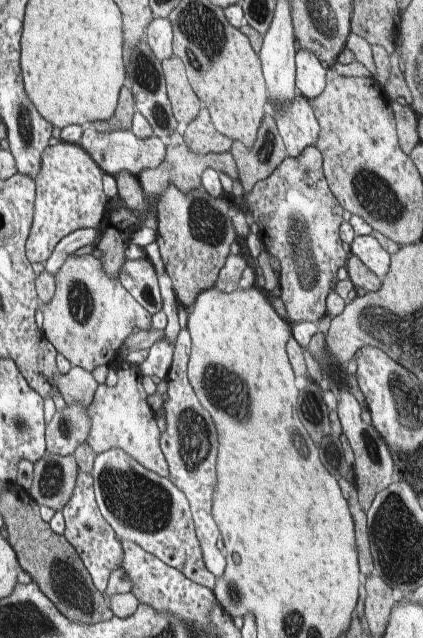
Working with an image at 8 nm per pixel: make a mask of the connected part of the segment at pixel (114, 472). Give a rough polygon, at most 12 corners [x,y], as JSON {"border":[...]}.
{"border":[[125,449],[92,466],[99,512],[214,591],[186,494]]}

